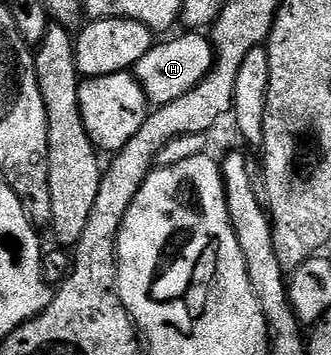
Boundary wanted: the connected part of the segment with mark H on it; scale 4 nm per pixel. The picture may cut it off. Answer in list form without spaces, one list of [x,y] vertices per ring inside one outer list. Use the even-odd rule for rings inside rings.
[[[182,33],[168,43],[156,42],[155,46],[137,61],[133,69],[135,80],[141,85],[148,104],[152,108],[169,105],[169,101],[177,101],[177,97],[185,97],[189,89],[197,86],[211,72],[215,64],[215,49],[211,40],[203,33]]]

